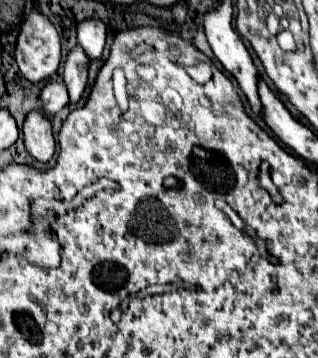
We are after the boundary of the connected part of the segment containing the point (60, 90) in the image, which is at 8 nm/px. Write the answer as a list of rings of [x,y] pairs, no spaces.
[[[46,83],[40,91],[40,101],[46,115],[56,115],[64,105],[68,105],[68,91],[64,83]]]

